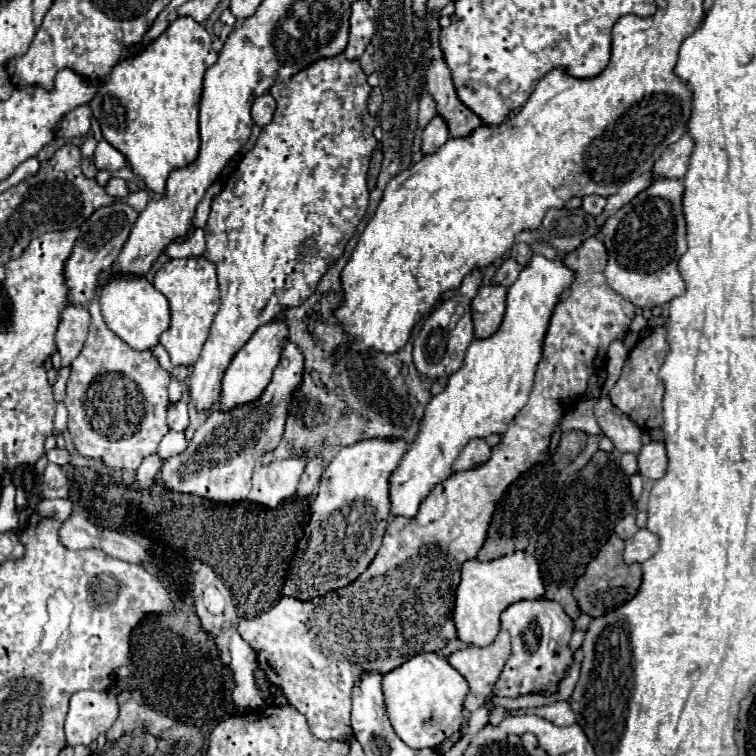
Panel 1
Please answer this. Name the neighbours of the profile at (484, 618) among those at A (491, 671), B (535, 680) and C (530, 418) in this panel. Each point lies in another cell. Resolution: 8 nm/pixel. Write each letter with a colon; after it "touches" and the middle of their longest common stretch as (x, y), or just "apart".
A: touches (488, 644)
B: touches (516, 602)
C: touches (455, 596)

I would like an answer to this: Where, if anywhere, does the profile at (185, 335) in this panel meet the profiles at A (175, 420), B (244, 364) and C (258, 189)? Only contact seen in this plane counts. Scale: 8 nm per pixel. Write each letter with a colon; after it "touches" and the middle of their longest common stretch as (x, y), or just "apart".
A: apart
B: apart
C: touches (216, 310)

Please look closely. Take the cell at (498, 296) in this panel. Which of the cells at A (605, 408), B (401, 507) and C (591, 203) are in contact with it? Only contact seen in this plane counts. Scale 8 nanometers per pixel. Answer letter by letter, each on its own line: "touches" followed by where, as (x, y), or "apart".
A: apart
B: touches (501, 321)
C: apart

